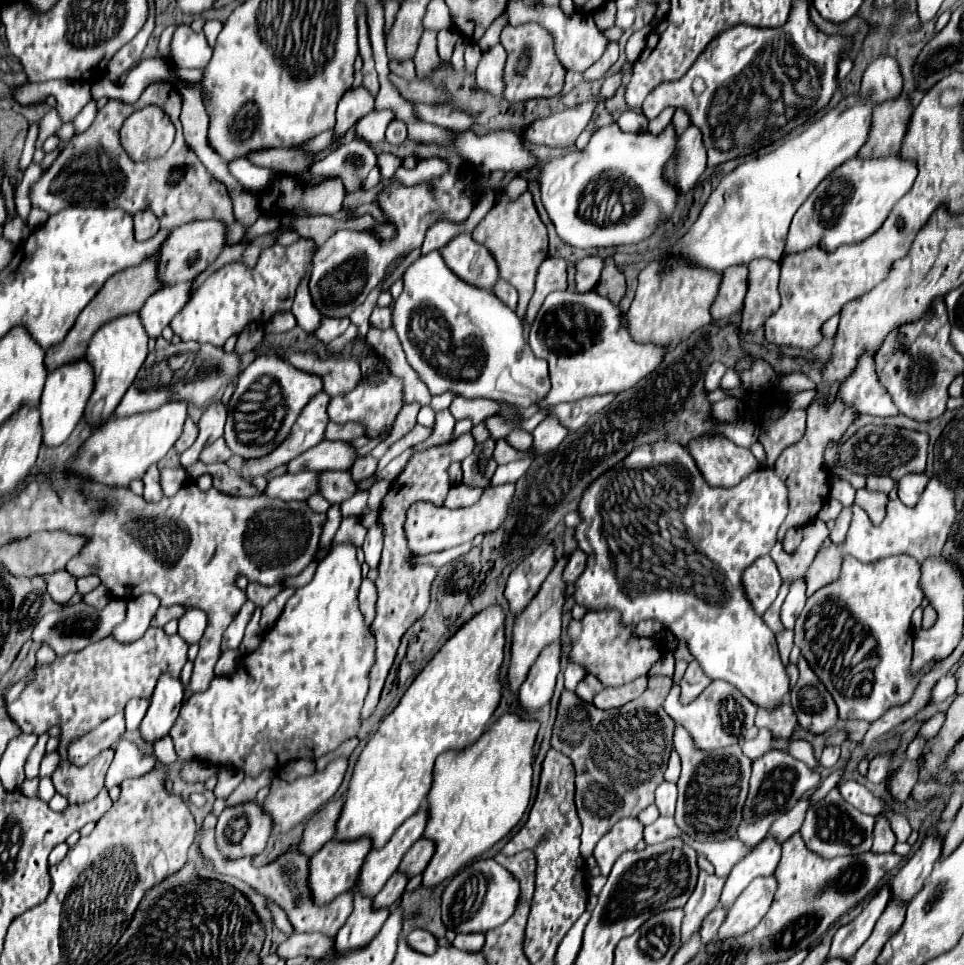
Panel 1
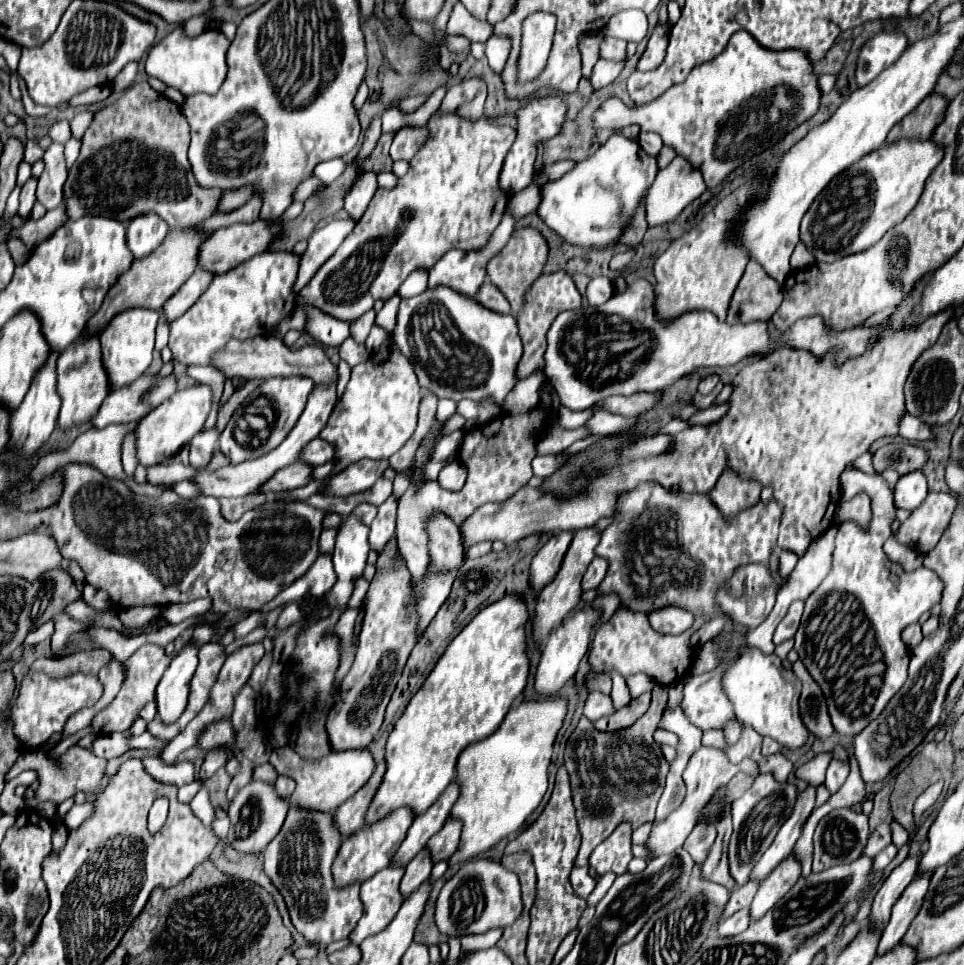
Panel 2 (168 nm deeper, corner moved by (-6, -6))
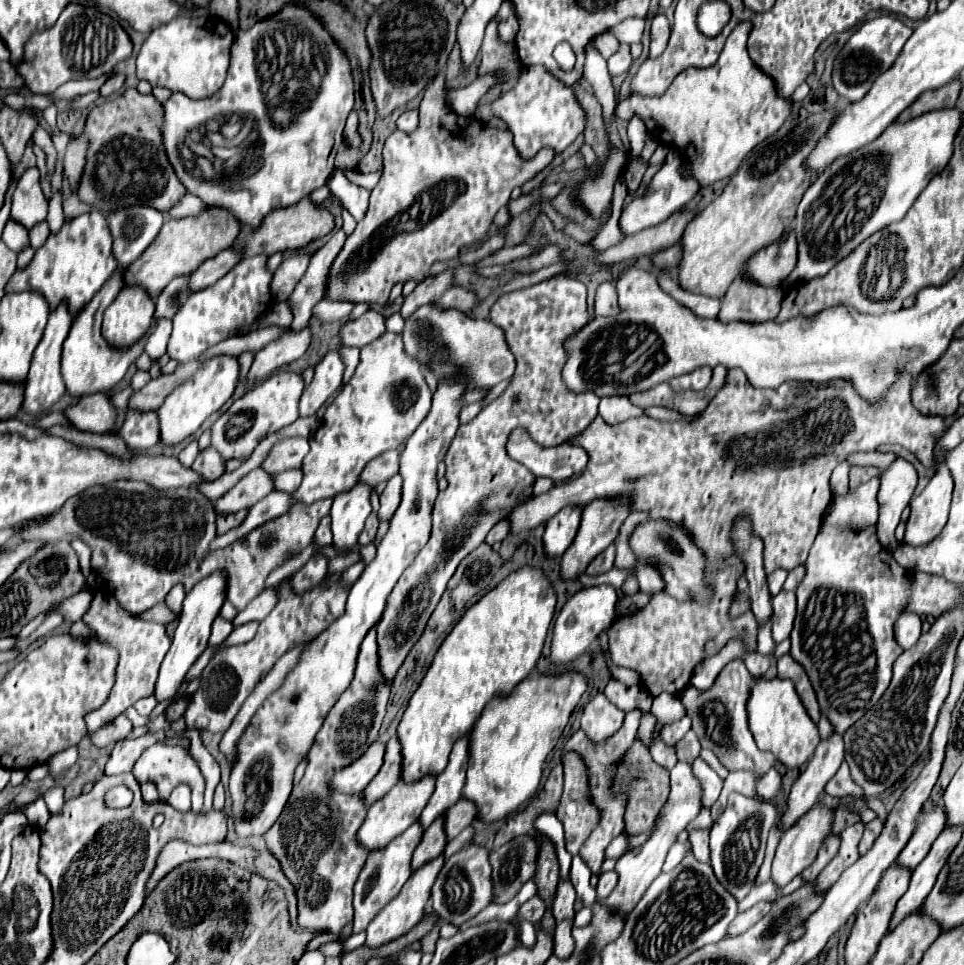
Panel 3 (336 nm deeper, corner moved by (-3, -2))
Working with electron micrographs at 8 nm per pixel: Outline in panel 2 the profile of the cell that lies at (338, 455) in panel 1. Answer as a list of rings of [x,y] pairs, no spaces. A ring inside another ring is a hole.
[[[292,463],[280,471],[276,471],[276,475],[272,475],[272,479],[268,479],[268,483],[264,483],[264,487],[260,487],[260,493],[278,493],[278,491],[290,491],[296,487],[304,487],[306,483],[310,483],[310,473],[312,467],[308,467],[306,463]]]

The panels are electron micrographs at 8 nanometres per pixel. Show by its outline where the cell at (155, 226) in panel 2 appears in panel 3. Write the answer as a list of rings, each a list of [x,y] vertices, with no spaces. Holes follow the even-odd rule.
[[[127,207],[109,215],[109,227],[113,235],[113,255],[119,263],[131,265],[157,237],[165,223],[153,207]]]

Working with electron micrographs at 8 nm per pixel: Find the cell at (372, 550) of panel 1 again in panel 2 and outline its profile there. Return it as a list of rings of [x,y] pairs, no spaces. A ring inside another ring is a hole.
[[[390,495],[378,507],[378,515],[370,527],[370,545],[374,551],[382,551],[384,545],[392,539],[396,531],[396,507],[398,507],[398,499],[394,495]]]

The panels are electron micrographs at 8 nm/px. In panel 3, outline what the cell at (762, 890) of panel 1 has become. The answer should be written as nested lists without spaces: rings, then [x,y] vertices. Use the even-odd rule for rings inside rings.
[[[813,805],[813,809],[803,819],[799,819],[787,833],[783,833],[775,859],[773,859],[773,871],[771,871],[771,879],[779,889],[785,887],[795,875],[799,875],[803,869],[807,869],[815,861],[821,839],[825,839],[825,835],[829,835],[831,831],[831,823],[833,823],[833,809]]]

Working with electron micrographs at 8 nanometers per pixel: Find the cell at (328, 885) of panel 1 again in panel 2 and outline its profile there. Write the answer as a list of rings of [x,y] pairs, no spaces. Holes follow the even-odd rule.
[[[400,807],[400,809],[394,809],[390,815],[386,815],[384,819],[370,823],[370,825],[362,827],[360,831],[348,835],[342,841],[342,847],[340,847],[336,861],[332,865],[334,883],[338,887],[344,887],[344,885],[350,885],[356,881],[362,883],[368,877],[372,877],[374,873],[378,873],[380,869],[388,867],[392,861],[392,855],[396,853],[396,847],[400,847],[400,843],[404,841],[406,831],[412,825],[412,821],[414,821],[414,811],[410,807]]]

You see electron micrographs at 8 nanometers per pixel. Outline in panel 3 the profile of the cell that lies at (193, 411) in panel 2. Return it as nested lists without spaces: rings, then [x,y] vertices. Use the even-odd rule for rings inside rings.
[[[219,355],[219,357],[209,359],[205,363],[205,367],[201,367],[201,371],[197,371],[191,379],[187,379],[171,395],[167,395],[163,405],[155,411],[157,419],[159,419],[159,441],[163,445],[177,445],[177,443],[185,441],[187,437],[191,437],[201,427],[201,423],[211,413],[221,409],[223,403],[231,397],[231,393],[237,385],[237,375],[239,375],[237,357]]]

